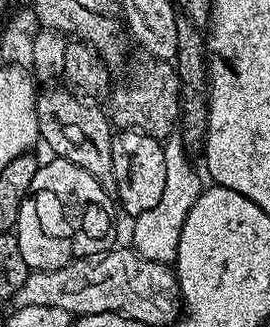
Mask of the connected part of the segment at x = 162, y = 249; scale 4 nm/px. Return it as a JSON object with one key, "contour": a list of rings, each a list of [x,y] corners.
{"contour":[[[171,136],[164,142],[164,168],[166,179],[164,180],[164,192],[159,202],[148,212],[137,215],[134,222],[133,249],[141,258],[147,258],[153,262],[169,263],[178,257],[178,245],[180,244],[180,232],[184,228],[184,220],[188,220],[188,212],[192,212],[192,204],[202,194],[204,183],[198,179],[194,166],[190,163],[191,155],[182,144],[181,137]]]}

